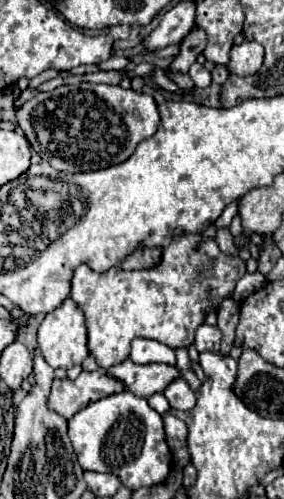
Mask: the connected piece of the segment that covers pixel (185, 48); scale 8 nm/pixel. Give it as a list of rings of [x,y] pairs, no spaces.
[[[201,28],[189,32],[189,34],[185,36],[185,40],[181,42],[181,52],[179,52],[179,56],[173,58],[173,62],[169,64],[167,70],[187,74],[187,72],[189,72],[189,66],[197,60],[197,54],[203,52],[205,44],[207,44],[207,36],[203,34]]]

